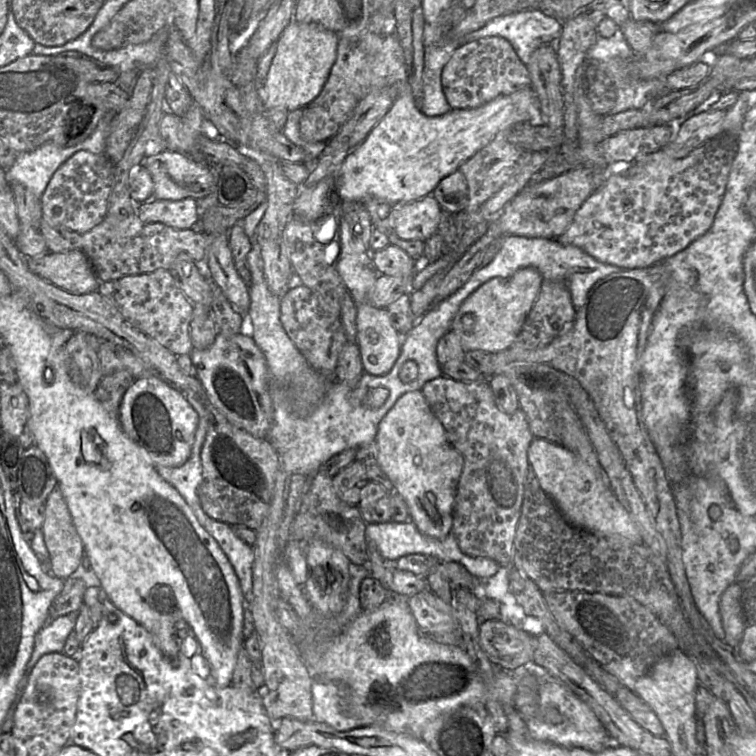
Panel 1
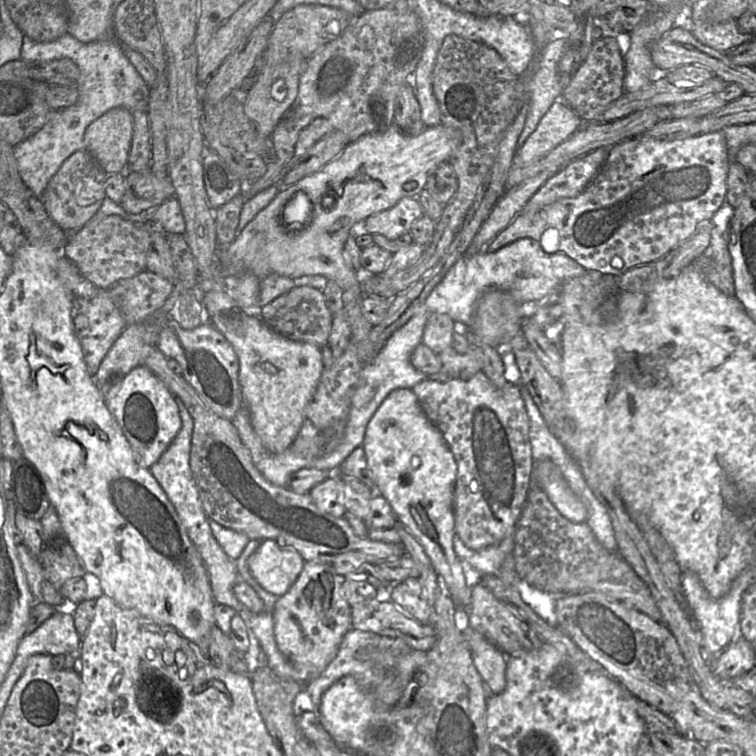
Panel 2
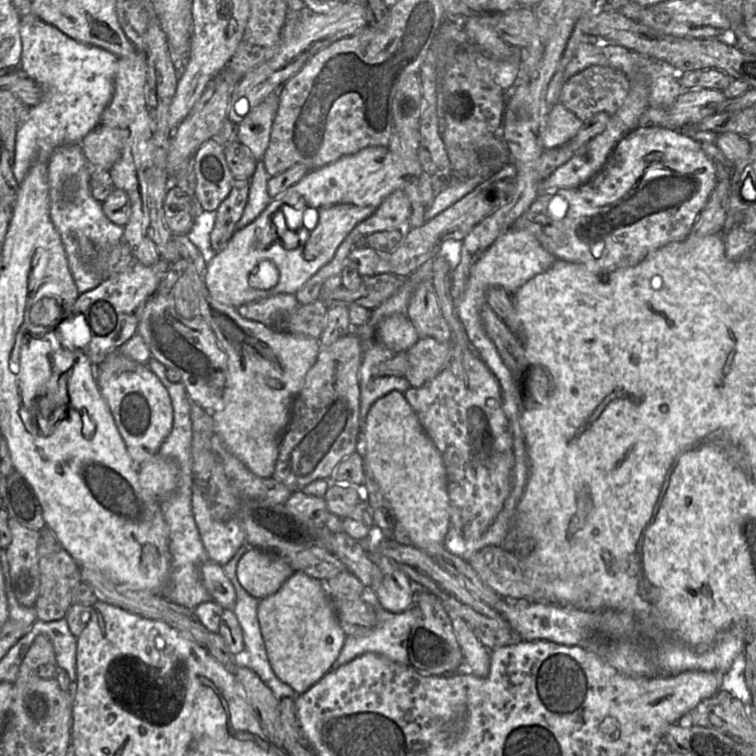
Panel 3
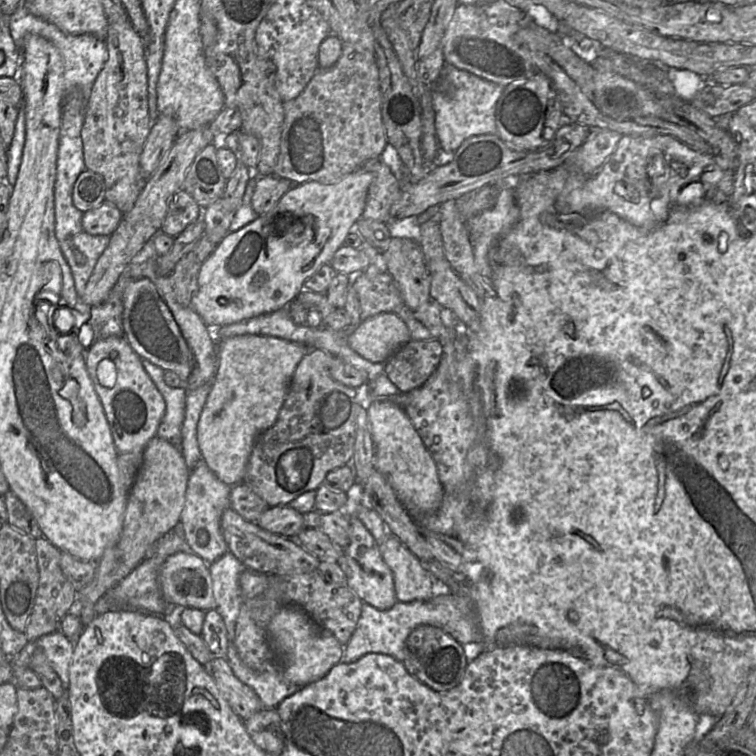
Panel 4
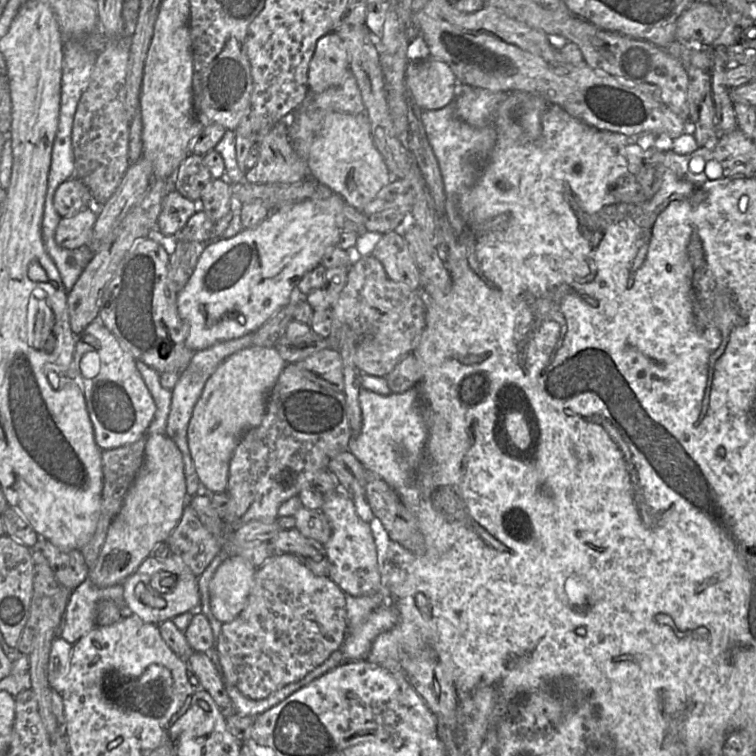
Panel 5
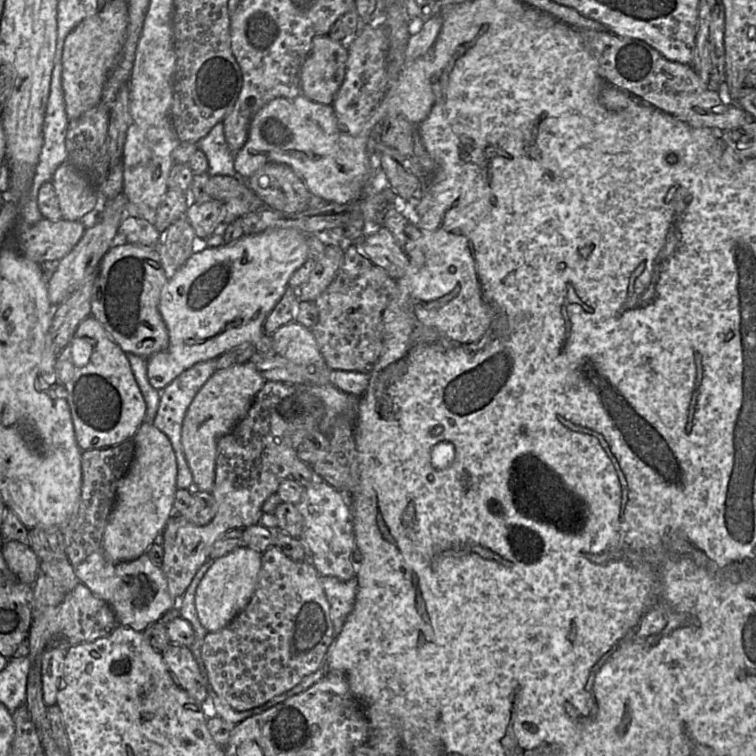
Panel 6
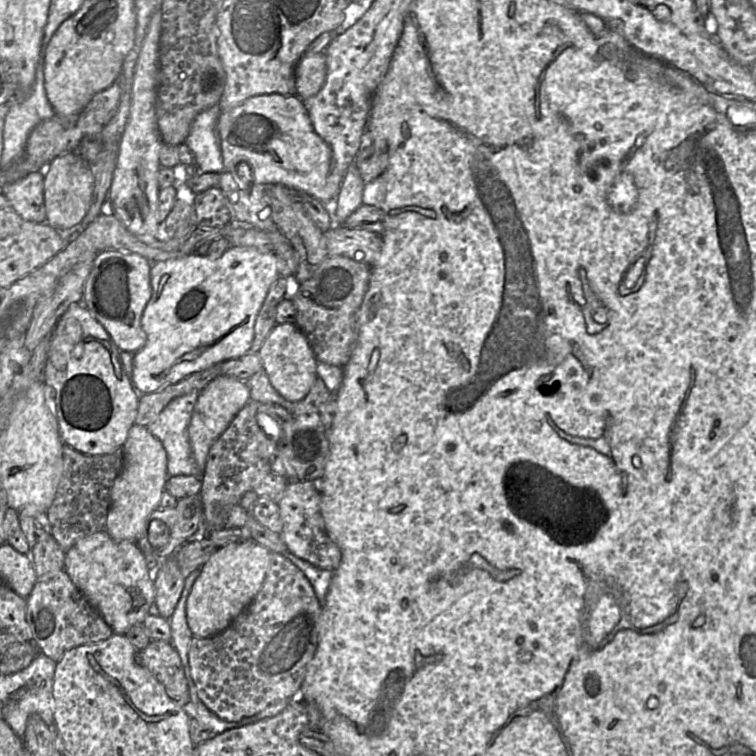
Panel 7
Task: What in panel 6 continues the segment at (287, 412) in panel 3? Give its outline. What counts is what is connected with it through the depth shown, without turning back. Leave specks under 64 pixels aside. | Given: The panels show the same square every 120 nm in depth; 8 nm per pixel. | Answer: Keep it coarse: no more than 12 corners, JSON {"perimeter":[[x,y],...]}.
{"perimeter":[[251,361],[215,370],[190,404],[182,446],[211,492],[217,445],[267,380]]}

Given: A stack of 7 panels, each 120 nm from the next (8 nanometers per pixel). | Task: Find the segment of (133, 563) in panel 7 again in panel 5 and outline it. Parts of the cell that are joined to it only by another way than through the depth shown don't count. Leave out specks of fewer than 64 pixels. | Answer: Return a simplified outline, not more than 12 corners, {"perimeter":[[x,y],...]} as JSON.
{"perimeter":[[147,557],[122,585],[128,610],[159,625],[197,611],[180,557]]}

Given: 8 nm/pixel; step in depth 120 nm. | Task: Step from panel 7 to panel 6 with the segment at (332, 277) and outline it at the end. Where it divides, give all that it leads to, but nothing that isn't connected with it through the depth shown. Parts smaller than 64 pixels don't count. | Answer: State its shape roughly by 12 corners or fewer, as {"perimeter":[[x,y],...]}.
{"perimeter":[[349,242],[314,300],[329,368],[371,372],[396,280]]}

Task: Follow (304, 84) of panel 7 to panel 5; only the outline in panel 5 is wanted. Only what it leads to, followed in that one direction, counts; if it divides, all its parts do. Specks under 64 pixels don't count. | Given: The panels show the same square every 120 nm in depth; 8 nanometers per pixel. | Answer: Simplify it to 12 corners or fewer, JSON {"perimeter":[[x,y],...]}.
{"perimeter":[[341,37],[318,39],[309,63],[308,90],[338,86],[349,68]]}

